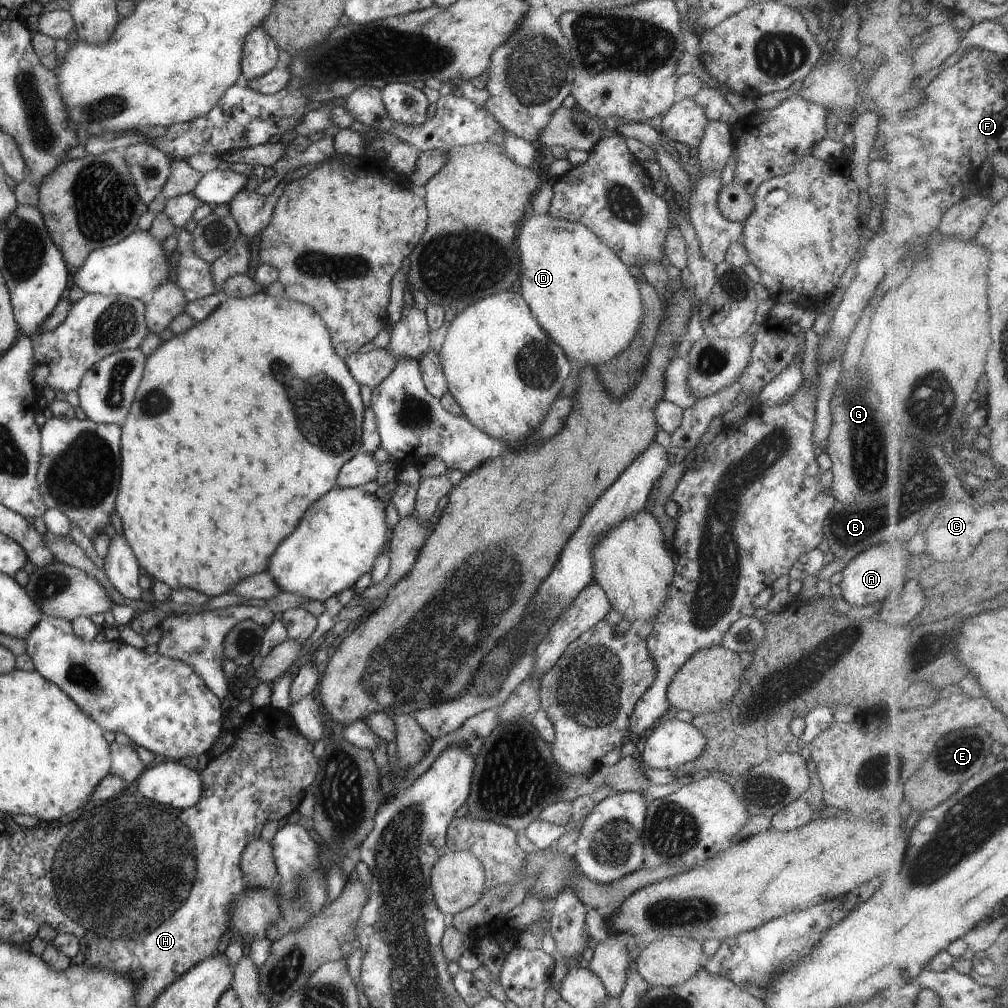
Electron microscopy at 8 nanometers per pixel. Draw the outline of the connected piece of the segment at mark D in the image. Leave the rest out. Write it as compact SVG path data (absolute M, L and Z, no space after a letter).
M528 212L519 225L516 237L521 266L519 292L547 336L581 366L606 363L625 350L638 331L642 300L636 278L629 273L628 266L621 262L618 254L603 244L592 230L575 221Z

